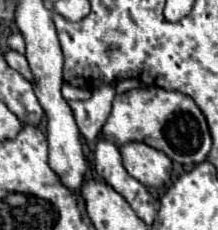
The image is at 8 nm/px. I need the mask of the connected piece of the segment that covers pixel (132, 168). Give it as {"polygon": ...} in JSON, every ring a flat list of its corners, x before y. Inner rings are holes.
{"polygon":[[127,142,121,146,125,170,145,186,163,186,171,180,171,160,161,150,145,142]]}

